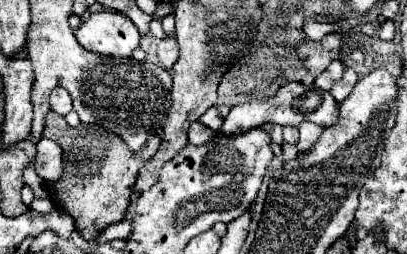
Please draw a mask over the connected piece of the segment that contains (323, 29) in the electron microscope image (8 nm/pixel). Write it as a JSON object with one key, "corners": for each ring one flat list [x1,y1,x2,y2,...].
{"corners":[[307,20,301,30,307,34,307,38,311,40,321,40,327,32,331,32,335,28,335,24,319,24,319,22,313,22,313,20]]}

